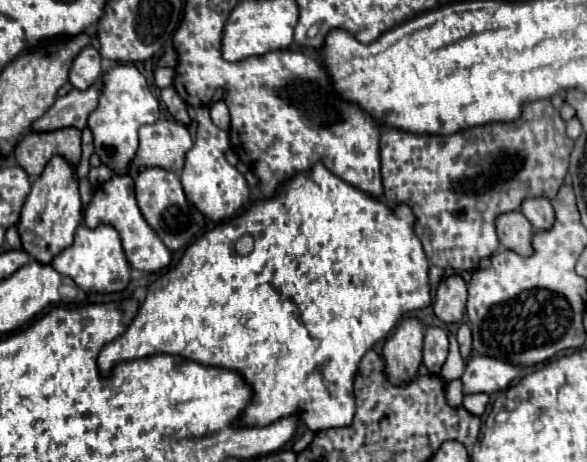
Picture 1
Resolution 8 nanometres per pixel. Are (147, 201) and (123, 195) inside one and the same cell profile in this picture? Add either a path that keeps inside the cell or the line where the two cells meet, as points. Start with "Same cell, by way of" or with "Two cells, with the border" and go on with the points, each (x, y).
Two cells, with the border (134, 175), (135, 196), (144, 219), (156, 231), (156, 235), (162, 239), (164, 245), (173, 252)

